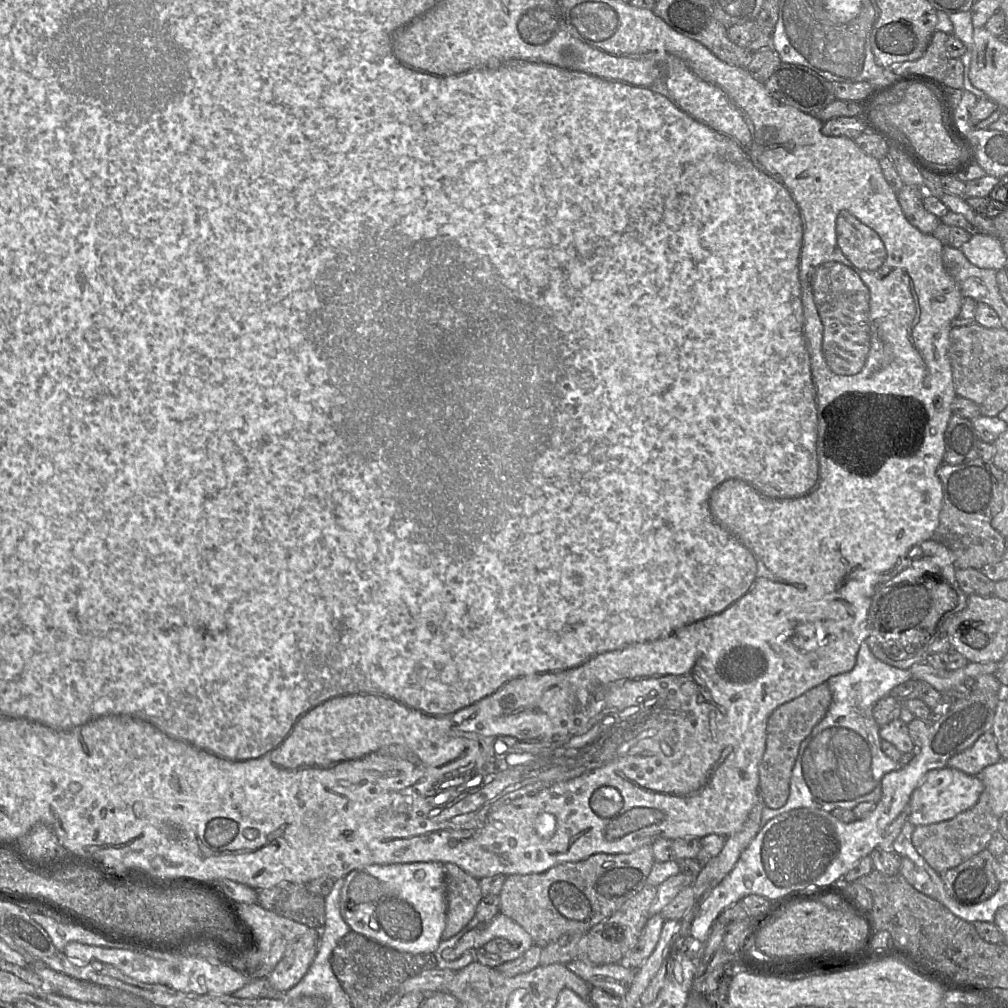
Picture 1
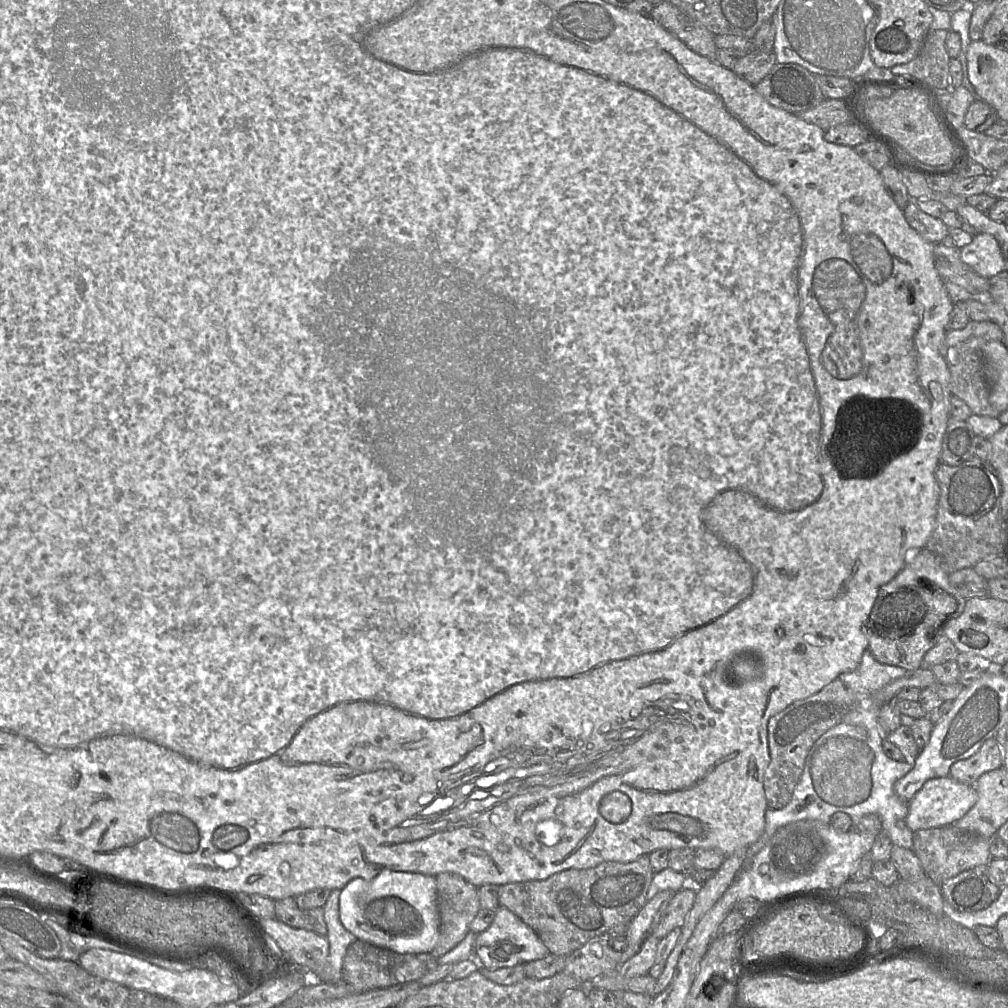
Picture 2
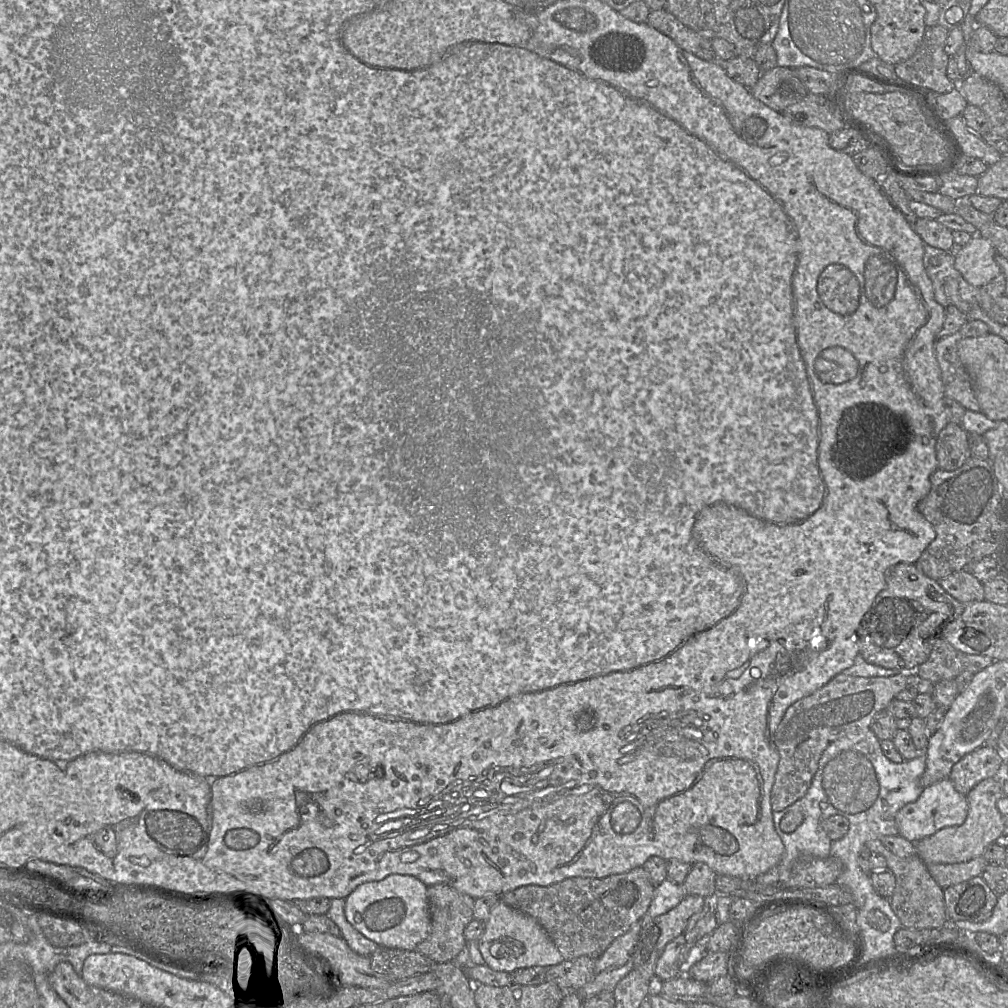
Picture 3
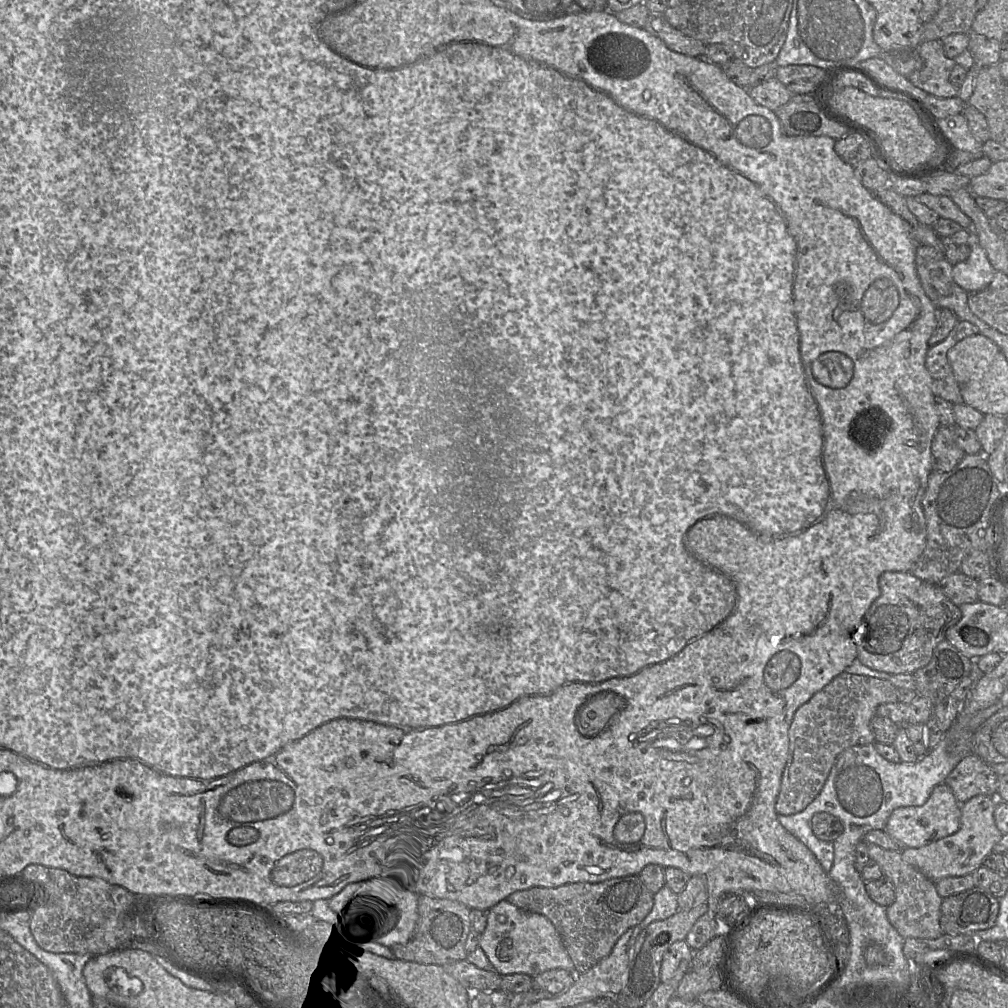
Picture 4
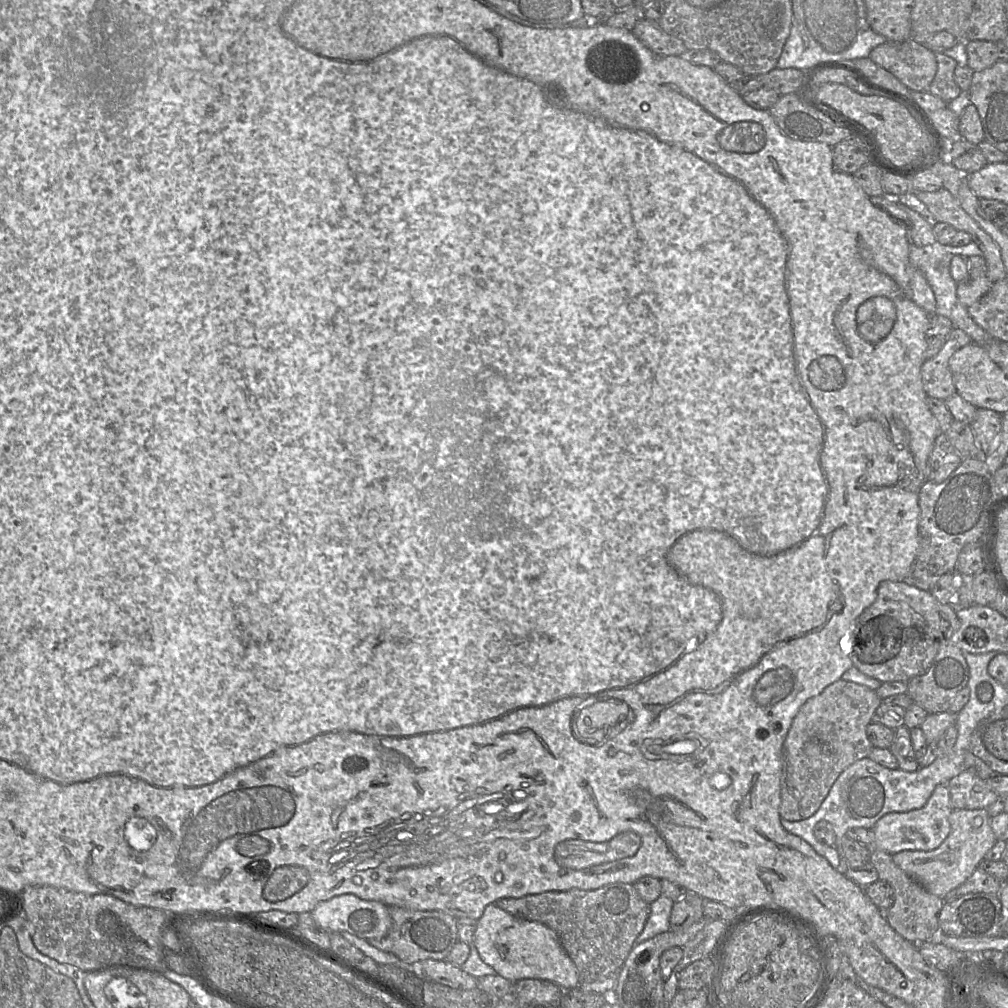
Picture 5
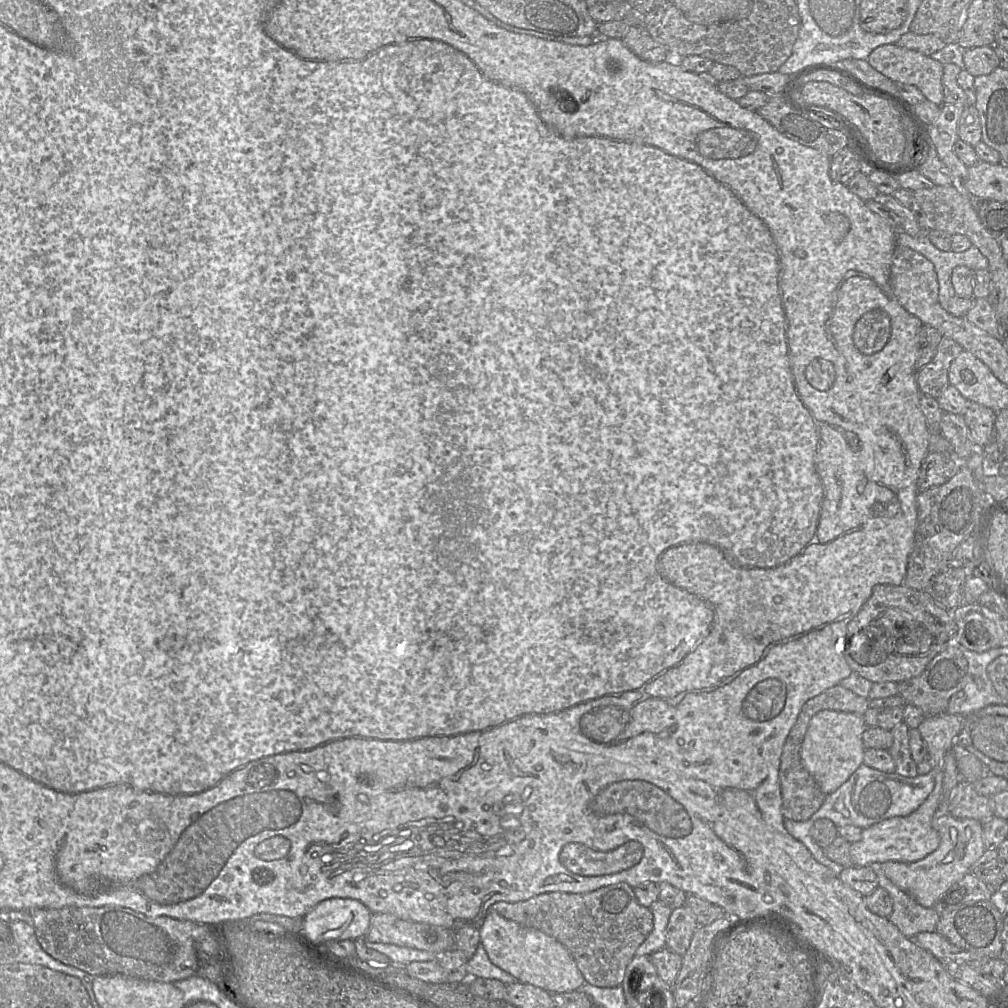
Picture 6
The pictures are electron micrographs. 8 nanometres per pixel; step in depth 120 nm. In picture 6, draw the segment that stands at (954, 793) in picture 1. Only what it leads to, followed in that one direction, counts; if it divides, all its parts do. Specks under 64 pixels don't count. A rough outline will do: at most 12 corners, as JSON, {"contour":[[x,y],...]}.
{"contour":[[943,771],[908,816],[863,829],[853,866],[912,863],[934,852]]}

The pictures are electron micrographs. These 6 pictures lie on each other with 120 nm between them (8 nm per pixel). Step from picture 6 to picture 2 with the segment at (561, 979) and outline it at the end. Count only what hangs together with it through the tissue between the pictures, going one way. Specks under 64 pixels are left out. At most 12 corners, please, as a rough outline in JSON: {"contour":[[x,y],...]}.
{"contour":[[505,907],[477,934],[475,959],[491,971],[550,954]]}

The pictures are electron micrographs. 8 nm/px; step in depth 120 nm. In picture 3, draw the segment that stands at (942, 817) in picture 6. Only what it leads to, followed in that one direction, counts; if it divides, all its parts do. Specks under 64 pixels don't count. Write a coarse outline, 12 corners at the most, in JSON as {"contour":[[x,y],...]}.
{"contour":[[1002,777],[966,796],[964,823],[915,843],[925,864],[982,856],[1006,827],[997,809]]}

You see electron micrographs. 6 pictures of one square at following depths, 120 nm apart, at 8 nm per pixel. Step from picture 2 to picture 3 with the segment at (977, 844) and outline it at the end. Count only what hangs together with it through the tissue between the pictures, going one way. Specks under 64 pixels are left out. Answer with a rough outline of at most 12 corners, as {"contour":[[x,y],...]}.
{"contour":[[983,856],[955,864],[926,864],[941,888],[981,875]]}

